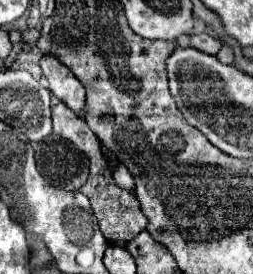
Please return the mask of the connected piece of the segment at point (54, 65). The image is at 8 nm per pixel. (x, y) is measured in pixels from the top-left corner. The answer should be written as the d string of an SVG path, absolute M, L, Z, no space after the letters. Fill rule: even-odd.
M44 54L40 68L50 84L50 92L60 98L72 112L82 114L86 108L86 90L78 82L78 78L66 66L62 66L62 62L54 58L54 54Z

